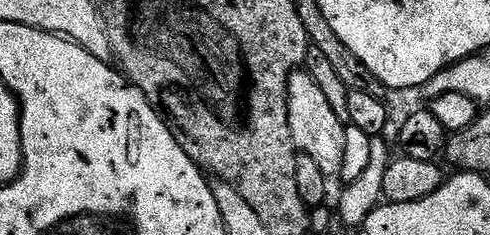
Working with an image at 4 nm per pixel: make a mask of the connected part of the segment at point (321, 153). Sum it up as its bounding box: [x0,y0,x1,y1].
[286,69,346,177]

